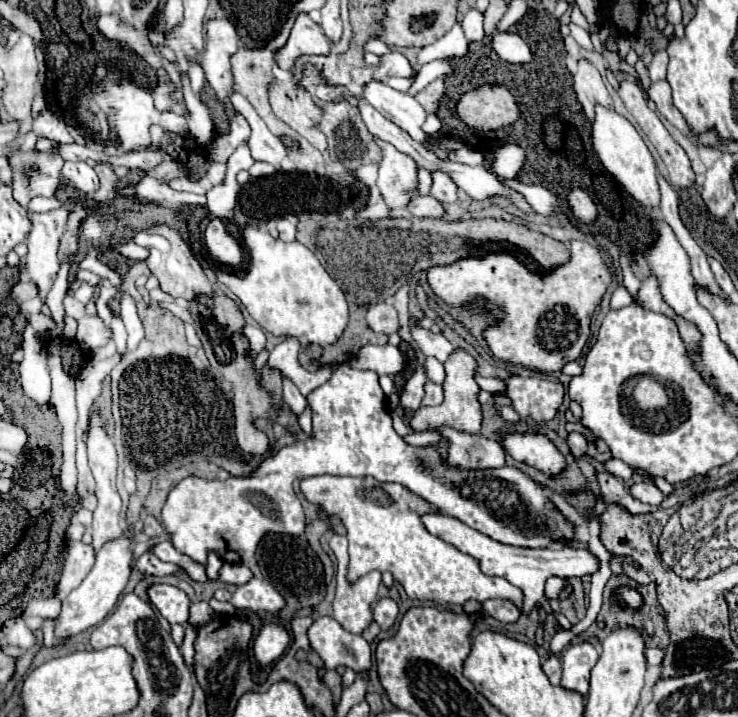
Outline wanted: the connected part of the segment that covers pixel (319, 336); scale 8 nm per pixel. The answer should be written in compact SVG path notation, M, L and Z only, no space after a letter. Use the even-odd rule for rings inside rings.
M254 225L244 229L244 245L250 259L248 267L232 273L234 277L222 283L228 285L260 327L278 337L294 335L302 347L308 347L308 343L322 347L334 343L348 323L348 305L342 289L326 273L316 255L298 241L284 243L272 239Z

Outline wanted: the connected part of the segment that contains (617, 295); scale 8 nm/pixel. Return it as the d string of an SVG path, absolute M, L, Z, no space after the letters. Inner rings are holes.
M620 287L620 289L616 289L616 291L612 293L612 299L610 299L610 309L612 309L612 311L616 311L616 309L622 309L624 305L630 305L630 303L632 303L630 293L628 293L624 287Z

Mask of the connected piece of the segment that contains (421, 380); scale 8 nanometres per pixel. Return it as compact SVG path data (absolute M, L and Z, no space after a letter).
M416 371L416 373L408 379L404 391L400 393L400 403L398 403L398 407L404 409L404 411L416 411L416 409L420 407L422 397L424 397L424 383L426 383L424 371Z

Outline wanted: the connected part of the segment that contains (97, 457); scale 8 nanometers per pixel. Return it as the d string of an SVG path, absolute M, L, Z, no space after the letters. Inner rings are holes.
M92 415L90 419L90 433L88 433L88 461L90 461L90 469L96 481L96 499L98 505L94 509L94 521L92 521L92 547L94 551L102 549L102 545L106 541L114 541L114 537L122 535L122 519L118 517L120 513L120 495L116 491L116 449L112 439L106 435L106 431L102 429L102 419L98 415Z

